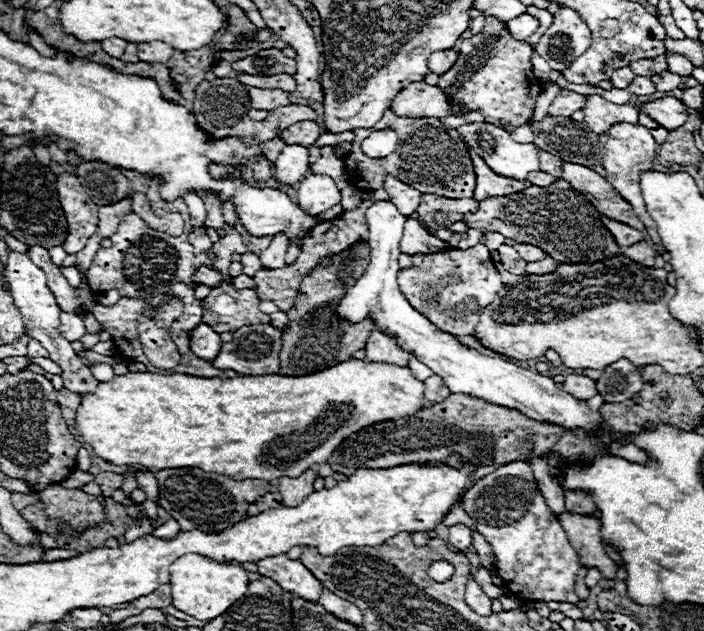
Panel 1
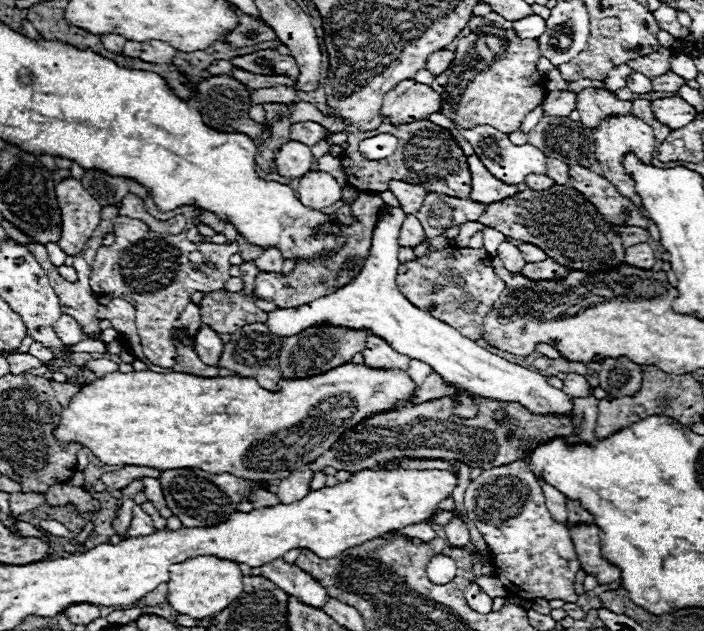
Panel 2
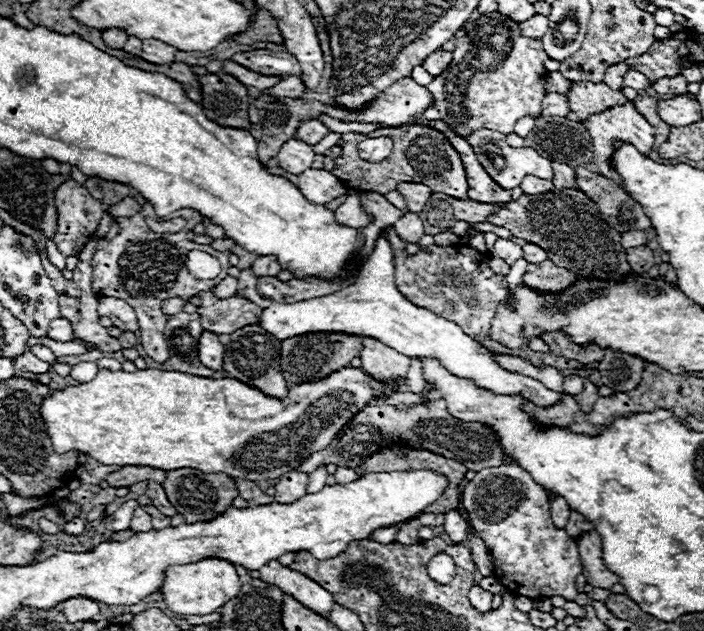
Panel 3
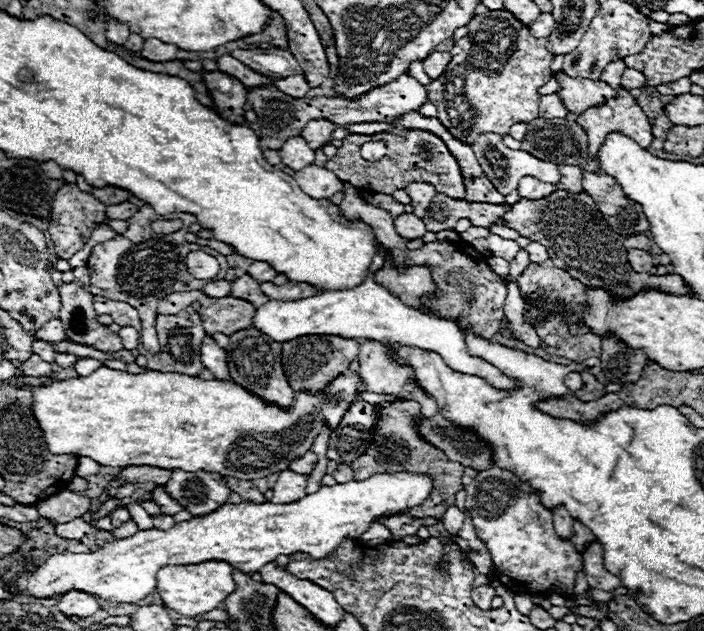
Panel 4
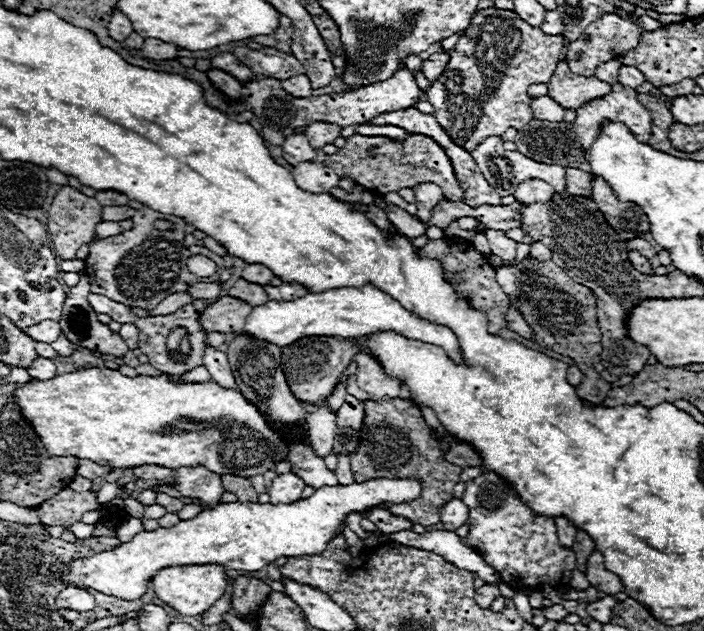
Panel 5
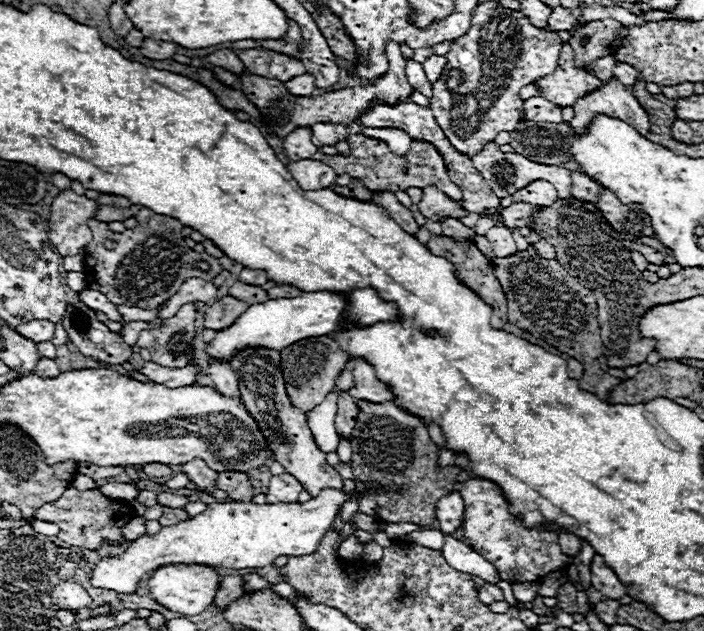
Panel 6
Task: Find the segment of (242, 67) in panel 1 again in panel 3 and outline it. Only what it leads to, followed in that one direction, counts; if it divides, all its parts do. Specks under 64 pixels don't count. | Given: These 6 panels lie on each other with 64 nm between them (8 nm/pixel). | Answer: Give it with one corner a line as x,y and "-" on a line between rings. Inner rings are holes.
250,50
250,52
236,52
232,60
254,72
262,72
266,76
300,76
302,74
298,60
288,52

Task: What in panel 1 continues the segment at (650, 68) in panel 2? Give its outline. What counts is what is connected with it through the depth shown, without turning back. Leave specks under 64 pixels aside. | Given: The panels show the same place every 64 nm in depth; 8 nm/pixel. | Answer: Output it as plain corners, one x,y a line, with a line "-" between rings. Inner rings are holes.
660,54
656,58
646,58
646,60
634,60
630,64
632,72
638,74
638,76
654,76
654,74
660,74
664,70
668,70
668,60
666,60
666,54

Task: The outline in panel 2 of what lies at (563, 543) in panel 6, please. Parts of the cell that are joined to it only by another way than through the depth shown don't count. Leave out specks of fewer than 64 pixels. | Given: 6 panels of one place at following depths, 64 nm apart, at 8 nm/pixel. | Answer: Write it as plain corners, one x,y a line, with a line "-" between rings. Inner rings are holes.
540,480
542,484
542,492
546,496
546,504
550,508
550,514
554,516
556,522
564,524
566,522
566,496
562,492
558,492
554,486
546,484
544,480

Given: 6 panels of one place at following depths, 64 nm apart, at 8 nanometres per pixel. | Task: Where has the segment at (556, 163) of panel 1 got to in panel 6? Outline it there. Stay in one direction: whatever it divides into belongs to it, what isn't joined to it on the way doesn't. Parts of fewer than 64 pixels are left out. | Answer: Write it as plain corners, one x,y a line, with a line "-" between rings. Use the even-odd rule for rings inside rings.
572,172
572,196
582,202
598,204
598,196
602,192
602,186
594,180
586,178
582,172

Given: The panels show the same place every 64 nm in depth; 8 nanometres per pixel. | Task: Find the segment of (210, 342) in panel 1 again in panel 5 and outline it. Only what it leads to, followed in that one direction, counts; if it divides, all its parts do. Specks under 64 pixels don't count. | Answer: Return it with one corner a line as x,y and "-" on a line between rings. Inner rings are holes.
208,346
204,350
204,366
208,368
208,372
212,376
212,382
216,382
222,388
236,388
232,370
230,370
230,364
228,364
224,352

